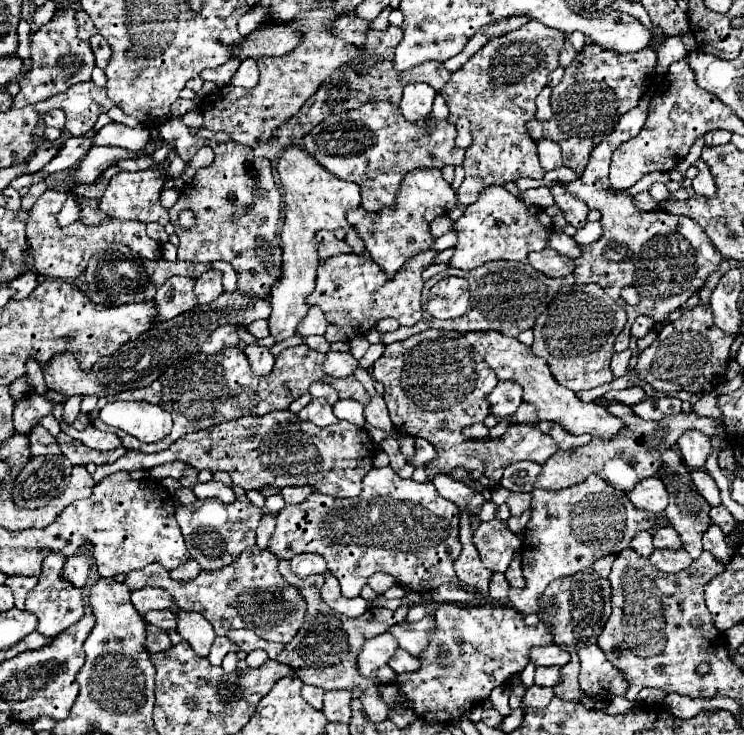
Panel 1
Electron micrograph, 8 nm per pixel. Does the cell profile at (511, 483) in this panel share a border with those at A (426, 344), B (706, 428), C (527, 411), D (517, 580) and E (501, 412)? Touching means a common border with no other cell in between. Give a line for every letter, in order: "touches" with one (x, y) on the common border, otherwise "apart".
A: touches (518, 460)
B: touches (537, 476)
C: apart
D: apart
E: apart

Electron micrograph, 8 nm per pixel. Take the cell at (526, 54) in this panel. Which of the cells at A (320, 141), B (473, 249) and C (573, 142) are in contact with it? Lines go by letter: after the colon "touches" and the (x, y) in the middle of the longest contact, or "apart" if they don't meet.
A: touches (463, 157)
B: touches (481, 191)
C: touches (528, 131)

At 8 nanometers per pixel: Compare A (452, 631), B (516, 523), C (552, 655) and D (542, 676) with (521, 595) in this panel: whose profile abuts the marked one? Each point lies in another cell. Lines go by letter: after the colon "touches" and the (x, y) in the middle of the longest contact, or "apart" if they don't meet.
A: touches (516, 609)
B: touches (528, 520)
C: apart
D: apart

